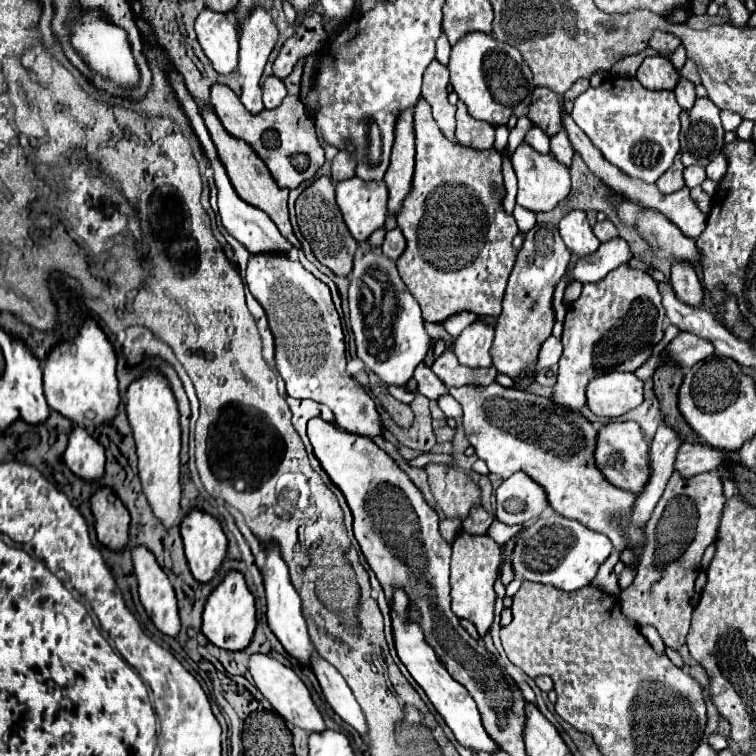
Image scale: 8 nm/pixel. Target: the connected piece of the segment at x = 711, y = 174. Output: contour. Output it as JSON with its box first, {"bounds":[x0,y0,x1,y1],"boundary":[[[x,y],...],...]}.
{"bounds":[706,153,727,182],"boundary":[[[720,153],[706,166],[707,178],[719,182],[727,172],[727,160],[725,156]]]}

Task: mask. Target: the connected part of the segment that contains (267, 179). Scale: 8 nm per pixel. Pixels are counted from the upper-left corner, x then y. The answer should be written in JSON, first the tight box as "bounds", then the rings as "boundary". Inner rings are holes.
{"bounds":[203,107,301,247],"boundary":[[[205,107],[205,109],[203,109],[203,121],[205,121],[205,127],[207,127],[207,131],[209,131],[209,135],[211,135],[213,143],[215,143],[215,147],[217,147],[219,159],[221,159],[223,167],[227,169],[227,175],[229,175],[231,185],[235,187],[237,195],[239,195],[243,201],[251,203],[253,207],[263,209],[263,211],[271,217],[271,221],[277,225],[279,233],[283,233],[283,237],[287,237],[287,241],[289,241],[293,247],[301,247],[301,243],[297,241],[297,237],[295,237],[295,233],[293,233],[293,229],[291,229],[291,223],[289,223],[289,211],[287,211],[287,193],[289,193],[289,189],[279,189],[279,187],[275,185],[275,181],[271,179],[271,173],[267,171],[267,165],[255,155],[255,151],[251,151],[251,147],[249,147],[247,143],[243,143],[241,139],[231,137],[231,135],[223,129],[219,117],[213,113],[211,107]]]}

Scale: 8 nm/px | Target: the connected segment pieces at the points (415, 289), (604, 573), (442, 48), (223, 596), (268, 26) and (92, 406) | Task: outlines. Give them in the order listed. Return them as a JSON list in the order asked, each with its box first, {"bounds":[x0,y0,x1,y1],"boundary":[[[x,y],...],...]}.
[{"bounds":[397,99,519,323],"boundary":[[[419,99],[415,105],[415,139],[417,157],[411,193],[407,201],[403,201],[403,209],[397,215],[397,225],[407,241],[407,247],[397,261],[399,275],[411,295],[419,301],[423,319],[429,323],[443,323],[461,311],[499,317],[507,279],[517,259],[517,251],[513,249],[511,241],[519,233],[513,215],[505,213],[501,205],[501,191],[505,187],[501,175],[501,155],[495,149],[475,151],[447,141],[431,117],[431,107],[425,99]]]},{"bounds":[591,551,619,595],"boundary":[[[613,551],[611,557],[599,567],[599,573],[595,577],[595,581],[591,585],[599,587],[601,591],[607,591],[609,595],[619,595],[619,583],[617,583],[617,575],[613,573],[613,565],[619,561],[619,553]]]},{"bounds":[437,33,451,65],"boundary":[[[441,33],[441,37],[439,37],[439,41],[437,41],[437,61],[441,61],[443,65],[447,65],[447,61],[449,61],[449,53],[451,53],[451,45],[447,43],[447,37],[445,37],[445,33]]]},{"bounds":[203,571,257,651],"boundary":[[[239,571],[227,573],[221,585],[209,595],[203,611],[203,635],[217,647],[227,651],[241,651],[245,649],[255,633],[257,619],[255,619],[255,601],[251,591],[245,585],[245,579]]]},{"bounds":[239,7,279,113],"boundary":[[[253,7],[247,17],[241,21],[241,29],[239,29],[239,43],[241,43],[241,51],[239,51],[239,73],[243,75],[243,95],[241,95],[241,103],[245,105],[245,109],[249,113],[259,113],[263,109],[263,101],[261,101],[261,89],[259,89],[259,79],[263,75],[263,65],[267,63],[269,53],[273,51],[277,39],[279,39],[279,29],[273,23],[271,15],[263,9],[263,7]]]},{"bounds":[43,319,121,431],"boundary":[[[85,319],[77,337],[53,347],[47,361],[43,363],[43,391],[47,405],[89,431],[99,425],[111,425],[121,403],[115,367],[117,357],[113,345],[95,319]]]}]

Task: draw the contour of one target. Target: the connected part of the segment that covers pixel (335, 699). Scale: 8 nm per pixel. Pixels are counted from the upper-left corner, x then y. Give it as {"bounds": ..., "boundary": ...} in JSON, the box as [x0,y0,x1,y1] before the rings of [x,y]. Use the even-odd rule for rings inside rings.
{"bounds":[311,655,367,737],"boundary":[[[319,655],[315,659],[311,659],[311,665],[313,665],[313,673],[321,683],[323,695],[325,695],[327,703],[331,705],[331,709],[347,725],[351,725],[361,737],[365,737],[367,735],[367,721],[365,721],[363,711],[359,709],[359,703],[355,701],[349,685],[343,681],[343,677],[337,673],[337,669],[333,665],[329,665]]]}

